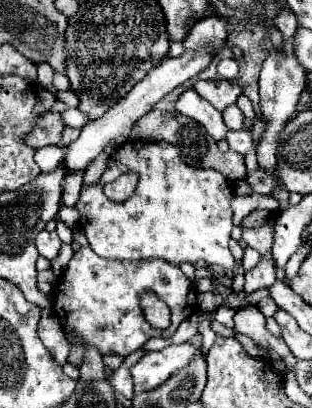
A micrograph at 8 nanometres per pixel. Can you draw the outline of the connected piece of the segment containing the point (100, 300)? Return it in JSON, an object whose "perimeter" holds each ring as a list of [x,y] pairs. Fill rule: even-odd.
{"perimeter":[[[89,246],[73,254],[55,288],[53,300],[55,312],[69,338],[77,334],[83,344],[91,344],[103,354],[113,352],[123,358],[143,348],[149,338],[173,336],[177,326],[197,312],[193,282],[181,272],[179,266],[159,260],[113,262],[93,254]],[[145,290],[153,290],[171,308],[171,326],[167,330],[157,330],[147,324],[139,306],[139,294]]]}

